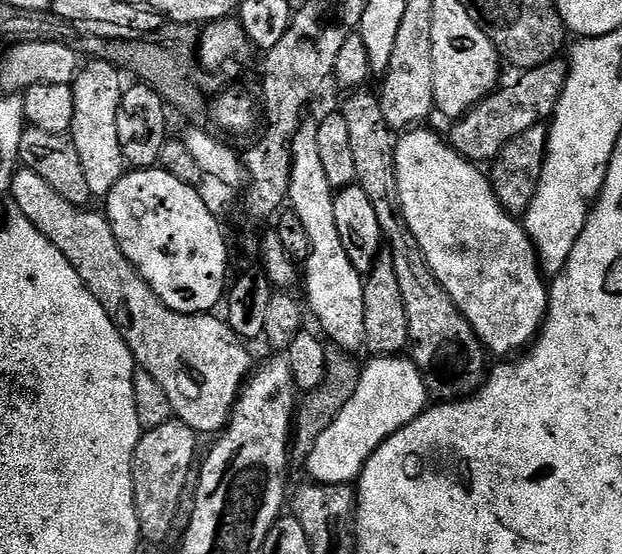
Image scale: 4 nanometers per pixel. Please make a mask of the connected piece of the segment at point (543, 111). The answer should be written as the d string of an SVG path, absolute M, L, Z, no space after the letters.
M555 59L535 69L525 70L519 76L522 78L511 85L503 84L451 124L454 126L450 129L449 148L471 163L493 162L494 158L500 155L502 148L512 143L512 139L516 139L516 135L524 135L524 131L528 131L533 125L541 125L553 118L562 88L566 85L567 72L567 62Z

